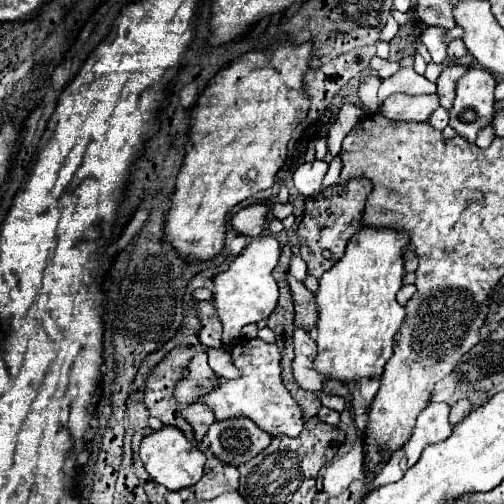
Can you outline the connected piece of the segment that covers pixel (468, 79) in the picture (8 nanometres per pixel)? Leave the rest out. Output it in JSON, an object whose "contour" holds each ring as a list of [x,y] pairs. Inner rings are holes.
{"contour":[[[470,67],[456,81],[456,99],[450,109],[450,127],[454,127],[460,137],[464,137],[468,141],[476,141],[476,133],[492,121],[494,103],[496,103],[496,99],[494,99],[496,85],[498,85],[496,77],[490,75],[490,71],[486,71],[482,67]]]}

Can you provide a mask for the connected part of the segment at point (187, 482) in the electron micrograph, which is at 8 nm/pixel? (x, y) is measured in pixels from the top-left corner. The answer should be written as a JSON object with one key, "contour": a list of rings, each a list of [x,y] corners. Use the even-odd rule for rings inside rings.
{"contour":[[[162,427],[160,431],[152,431],[150,435],[146,435],[140,445],[140,457],[152,479],[164,485],[168,491],[180,491],[184,487],[196,485],[204,473],[204,463],[206,463],[206,455],[200,449],[196,449],[182,435],[182,431],[174,427]]]}

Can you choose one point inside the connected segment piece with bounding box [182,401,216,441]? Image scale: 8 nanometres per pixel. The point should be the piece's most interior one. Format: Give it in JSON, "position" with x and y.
{"position":[198,415]}

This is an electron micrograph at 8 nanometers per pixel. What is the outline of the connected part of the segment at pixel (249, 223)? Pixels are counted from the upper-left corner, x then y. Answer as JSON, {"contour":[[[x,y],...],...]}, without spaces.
{"contour":[[[250,205],[232,217],[232,225],[244,237],[258,237],[266,229],[268,215],[268,205]]]}

